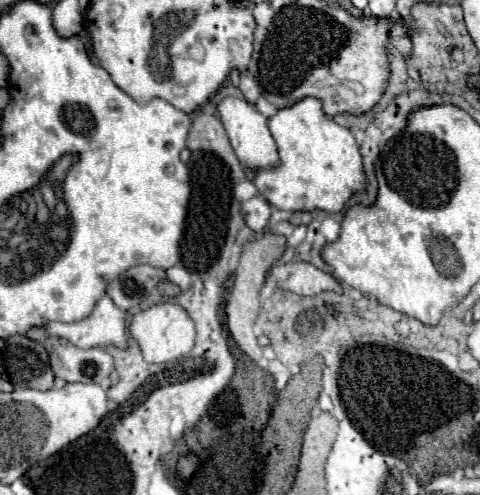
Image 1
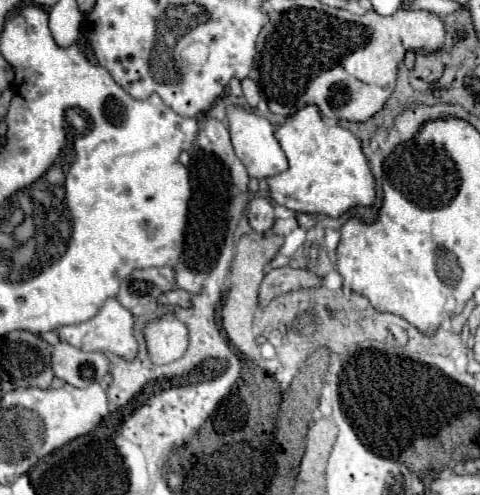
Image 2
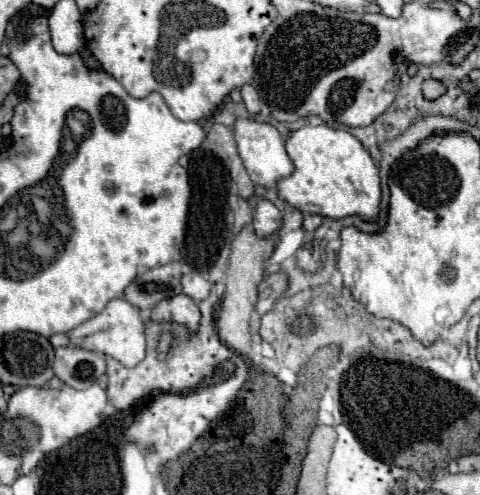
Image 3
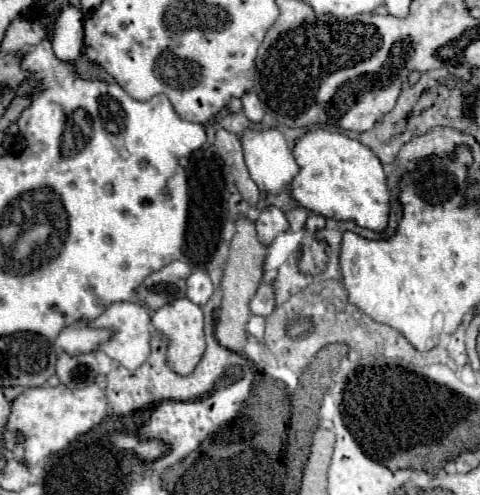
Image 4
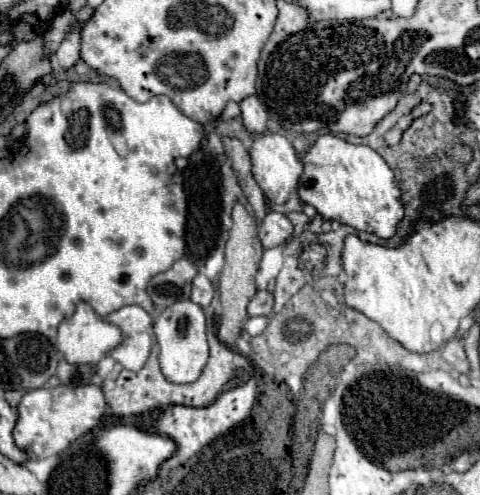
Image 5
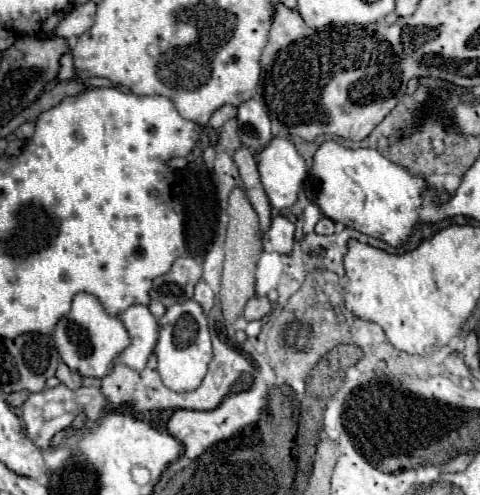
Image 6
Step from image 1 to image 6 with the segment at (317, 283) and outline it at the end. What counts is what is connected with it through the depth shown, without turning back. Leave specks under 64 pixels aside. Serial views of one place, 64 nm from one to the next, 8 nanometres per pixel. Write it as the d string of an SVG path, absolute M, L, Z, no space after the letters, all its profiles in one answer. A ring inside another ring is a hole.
M254 296L248 300L248 304L244 308L244 318L246 320L264 318L270 314L270 310L272 310L272 302L266 296Z

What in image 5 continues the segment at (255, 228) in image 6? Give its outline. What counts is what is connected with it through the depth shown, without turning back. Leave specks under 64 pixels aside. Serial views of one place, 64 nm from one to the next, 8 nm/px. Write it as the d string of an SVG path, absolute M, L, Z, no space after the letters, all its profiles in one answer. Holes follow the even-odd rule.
M236 204L232 210L232 220L234 226L230 230L230 238L226 242L226 264L222 268L220 274L220 300L222 300L222 318L220 318L220 326L218 326L218 336L220 342L226 346L236 346L236 340L242 334L242 322L248 318L246 306L250 302L250 298L256 294L256 274L258 274L258 264L260 258L264 254L264 248L258 240L256 234L256 222L254 218L246 212L246 208L242 204Z

